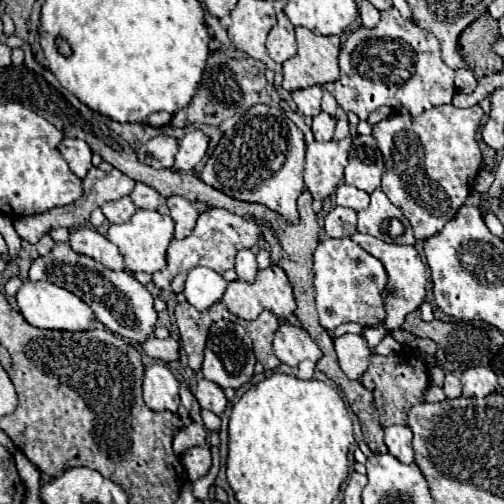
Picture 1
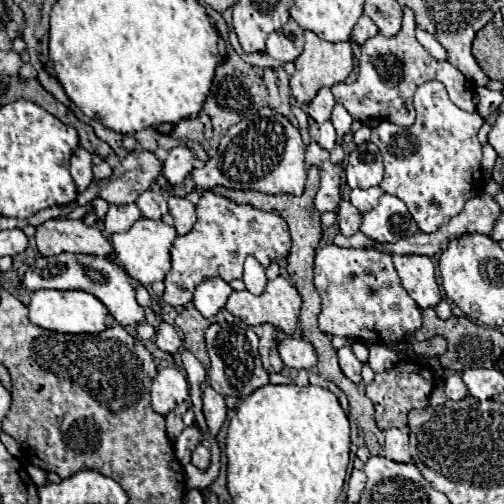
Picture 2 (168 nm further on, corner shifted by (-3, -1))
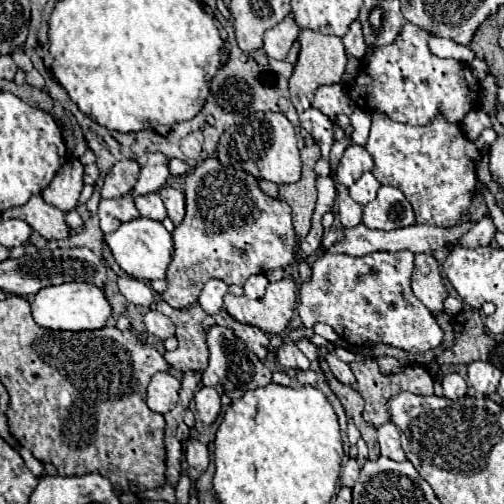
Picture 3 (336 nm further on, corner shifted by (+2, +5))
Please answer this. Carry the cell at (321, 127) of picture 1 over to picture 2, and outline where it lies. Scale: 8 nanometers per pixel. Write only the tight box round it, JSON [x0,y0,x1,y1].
[310,120,336,150]

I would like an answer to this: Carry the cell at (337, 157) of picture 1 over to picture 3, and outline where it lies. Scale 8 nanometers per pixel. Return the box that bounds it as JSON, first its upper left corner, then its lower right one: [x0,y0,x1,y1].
[161,156,335,308]

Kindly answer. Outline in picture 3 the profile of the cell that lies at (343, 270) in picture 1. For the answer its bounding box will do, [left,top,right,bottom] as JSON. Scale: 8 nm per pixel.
[299,250,443,352]

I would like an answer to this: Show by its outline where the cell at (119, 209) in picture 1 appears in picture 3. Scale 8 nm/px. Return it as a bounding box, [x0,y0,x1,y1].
[99,196,139,234]

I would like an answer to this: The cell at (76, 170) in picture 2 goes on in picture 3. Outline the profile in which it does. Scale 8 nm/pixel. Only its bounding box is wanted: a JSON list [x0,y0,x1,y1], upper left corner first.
[43,158,83,212]

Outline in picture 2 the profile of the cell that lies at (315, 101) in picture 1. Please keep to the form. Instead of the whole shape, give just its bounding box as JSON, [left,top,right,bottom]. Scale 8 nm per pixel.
[308,88,336,122]

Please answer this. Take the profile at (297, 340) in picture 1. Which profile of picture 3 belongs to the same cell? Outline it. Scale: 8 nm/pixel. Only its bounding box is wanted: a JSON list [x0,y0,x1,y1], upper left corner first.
[277,342,311,370]

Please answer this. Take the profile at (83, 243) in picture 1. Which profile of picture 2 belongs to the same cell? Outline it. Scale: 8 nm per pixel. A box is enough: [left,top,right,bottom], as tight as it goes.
[36,220,116,258]

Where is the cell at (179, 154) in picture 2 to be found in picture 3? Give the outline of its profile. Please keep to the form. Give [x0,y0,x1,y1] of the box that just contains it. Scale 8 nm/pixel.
[131,154,169,196]

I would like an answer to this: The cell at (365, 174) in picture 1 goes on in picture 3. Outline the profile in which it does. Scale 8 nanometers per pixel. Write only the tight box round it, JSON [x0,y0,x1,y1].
[337,144,373,188]

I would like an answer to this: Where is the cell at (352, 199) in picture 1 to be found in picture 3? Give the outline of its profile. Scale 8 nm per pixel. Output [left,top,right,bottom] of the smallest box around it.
[349,172,379,206]

